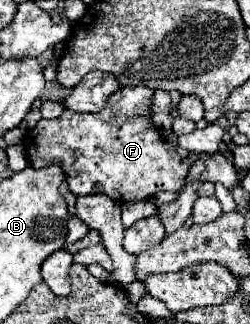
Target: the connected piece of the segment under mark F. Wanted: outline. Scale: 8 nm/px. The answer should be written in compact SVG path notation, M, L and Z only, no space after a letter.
M117 89L99 113L63 111L57 119L43 119L27 133L25 151L31 167L61 161L73 195L105 193L117 203L151 199L159 191L179 191L197 155L179 161L177 151L149 121L153 89Z

